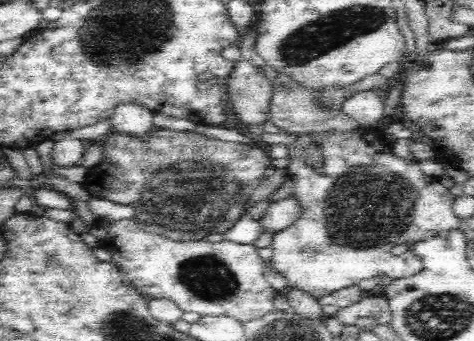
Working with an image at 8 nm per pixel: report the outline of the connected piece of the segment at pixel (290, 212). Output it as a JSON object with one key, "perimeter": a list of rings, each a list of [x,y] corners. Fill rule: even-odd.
{"perimeter":[[[289,196],[281,201],[270,201],[259,221],[264,226],[264,230],[272,233],[281,232],[291,226],[300,217],[300,214],[299,201]]]}

